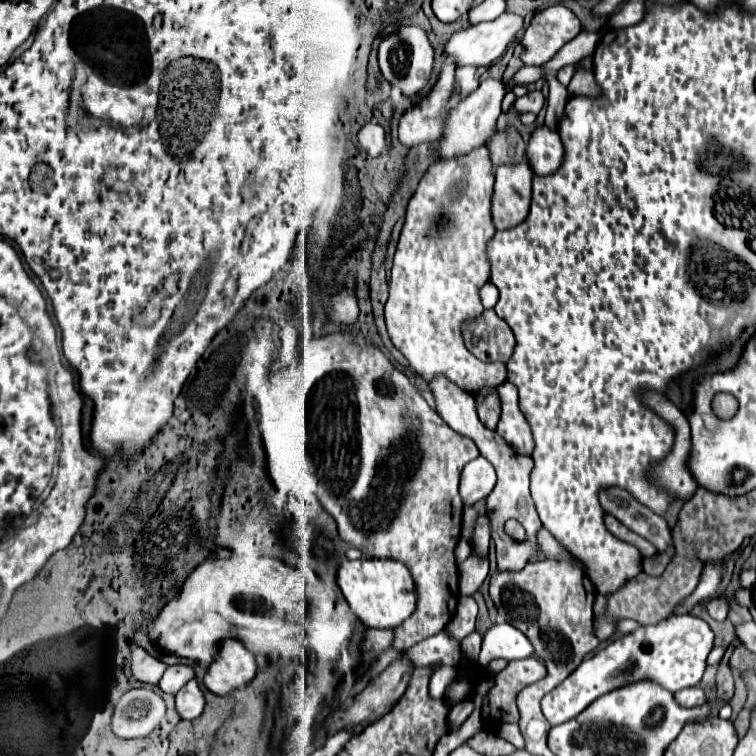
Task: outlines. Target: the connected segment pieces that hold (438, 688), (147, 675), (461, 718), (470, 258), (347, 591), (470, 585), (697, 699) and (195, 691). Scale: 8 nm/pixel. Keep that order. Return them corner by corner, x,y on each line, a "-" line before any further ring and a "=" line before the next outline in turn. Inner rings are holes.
441,665
440,667
441,668
433,672
432,677
430,677
428,695
430,695
432,699
444,697
446,685
450,685
451,681
453,681
458,674
456,667
448,665
=
134,649
132,651
132,675
136,681
146,683
146,685
156,685
166,671
166,665
154,657
150,657
144,649
=
464,699
464,701
460,701
460,703
456,703
454,707
452,707
452,711
450,711
450,719
456,723
456,725
462,725
468,717
470,717
470,713
476,709
476,705
474,705
474,701
472,699
=
486,147
474,149
464,157
436,161
428,167
406,209
406,223
394,253
394,265
390,271
390,297
386,303
388,335
394,347
408,359
410,367
426,381
440,373
468,393
476,393
482,387
498,387
506,381
506,365
500,361
486,363
476,359
468,349
464,349
460,333
462,321
474,319
484,311
478,291
490,279
486,245
496,233
490,217
492,191
494,171
=
368,559
344,561
336,571
336,585
348,601
356,619
366,627
394,629
400,621
408,619
416,609
416,593
410,571
392,559
=
470,555
464,563
458,565
460,573
460,595
474,595
488,575
488,559
478,559
=
688,687
688,689
676,691
674,697
676,697
676,703
680,703
680,707
698,707
706,703
706,693
700,687
=
196,679
188,681
178,693
176,693
176,711
182,721
200,717
204,711
204,695
196,683

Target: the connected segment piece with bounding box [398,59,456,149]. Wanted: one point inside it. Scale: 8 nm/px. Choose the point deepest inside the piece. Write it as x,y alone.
424,122

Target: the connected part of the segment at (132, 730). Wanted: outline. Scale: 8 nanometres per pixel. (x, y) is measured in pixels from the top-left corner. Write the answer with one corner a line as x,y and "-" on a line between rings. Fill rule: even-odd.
132,689
116,705
110,729
120,739
146,737
166,713
162,697
150,689

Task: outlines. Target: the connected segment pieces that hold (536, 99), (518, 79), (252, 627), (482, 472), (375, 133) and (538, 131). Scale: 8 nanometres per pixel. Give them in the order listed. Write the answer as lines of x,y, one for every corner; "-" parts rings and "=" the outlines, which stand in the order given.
528,91
524,97
518,97
514,101
514,109
518,113
524,113
524,111
530,111
530,113
536,113
542,109
544,105
544,95
540,91
=
522,67
506,85
508,85
508,91
512,91
512,87
514,85
526,85
526,83
534,83
534,81
538,81
540,79
540,69
538,67
=
226,557
226,559
208,559
188,575
184,589
164,605
164,609
150,621
148,637
164,653
192,659
208,667
216,659
216,649
222,639
238,639
248,651
270,655
276,651
282,659
300,659
304,651
304,579
298,569
282,563
274,557
=
476,457
470,461
460,479
460,497
464,505
474,505
476,501
490,495
496,485
496,471
484,457
=
366,123
360,131
358,131
358,143
360,147
370,155
370,157
378,157
384,149
386,149
386,139
384,139
384,129
376,123
=
546,125
536,127
526,147
526,159
536,175
554,173
564,159
564,145
558,131
546,129

